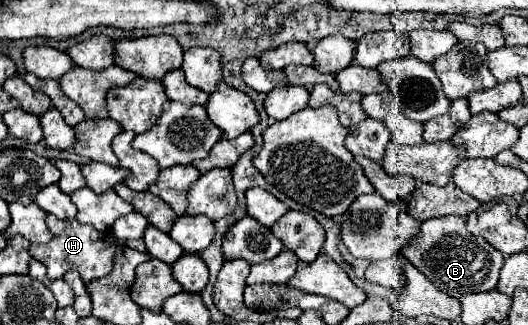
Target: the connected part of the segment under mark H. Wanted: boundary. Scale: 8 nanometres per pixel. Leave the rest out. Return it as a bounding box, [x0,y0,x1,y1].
[29,215,119,283]

